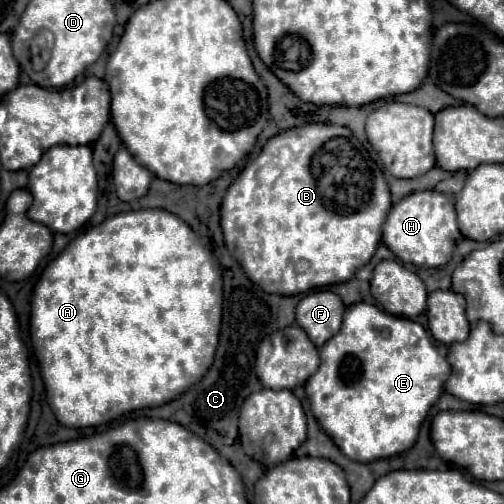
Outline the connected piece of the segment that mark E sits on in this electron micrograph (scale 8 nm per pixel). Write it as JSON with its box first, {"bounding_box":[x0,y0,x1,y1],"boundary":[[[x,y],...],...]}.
{"bounding_box":[305,303,449,463],"boundary":[[[355,303],[347,307],[339,333],[319,349],[319,357],[321,365],[315,379],[309,377],[305,383],[311,411],[339,451],[359,463],[371,463],[411,449],[423,419],[443,393],[445,377],[449,377],[449,361],[437,353],[429,333],[419,323],[385,313],[371,303]]]}

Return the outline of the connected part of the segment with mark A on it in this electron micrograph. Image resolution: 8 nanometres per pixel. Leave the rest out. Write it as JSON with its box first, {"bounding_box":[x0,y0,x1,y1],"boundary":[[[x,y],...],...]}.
{"bounding_box":[30,209,221,427],"boundary":[[[139,209],[129,213],[117,213],[107,217],[101,225],[89,227],[79,233],[59,257],[55,257],[39,277],[31,301],[30,337],[33,351],[41,369],[41,377],[47,391],[49,407],[53,409],[57,421],[65,427],[95,427],[117,419],[129,411],[157,407],[173,401],[185,389],[199,383],[199,379],[209,371],[213,363],[213,355],[219,343],[219,325],[221,325],[221,267],[213,253],[199,241],[195,231],[177,215],[165,209]]]}

